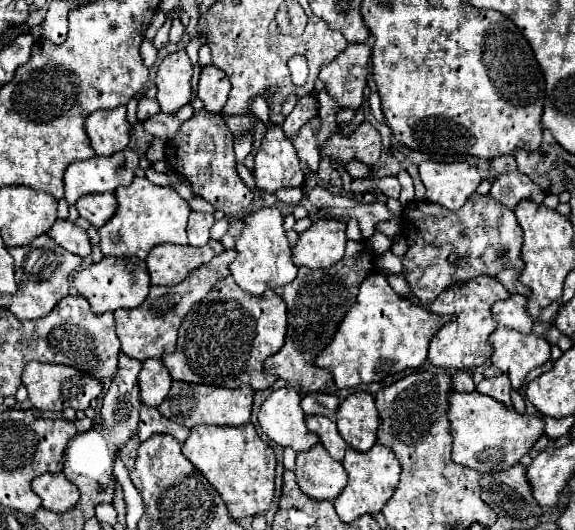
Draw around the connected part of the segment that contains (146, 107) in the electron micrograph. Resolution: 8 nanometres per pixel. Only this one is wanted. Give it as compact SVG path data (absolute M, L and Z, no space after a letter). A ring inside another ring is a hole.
M142 97L142 99L138 101L138 119L140 119L140 121L146 121L148 117L152 117L152 115L156 115L156 113L160 113L160 105L158 105L156 99Z

